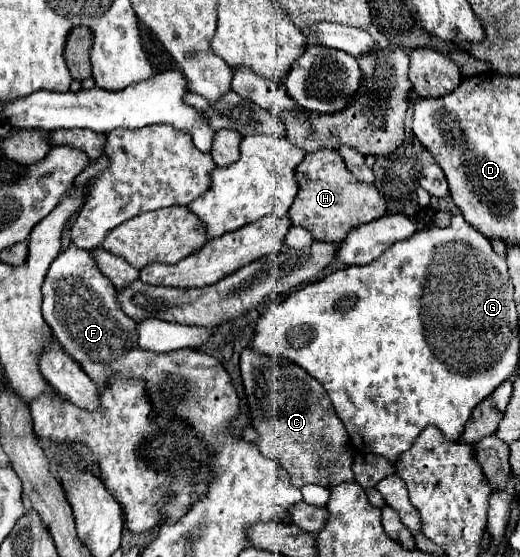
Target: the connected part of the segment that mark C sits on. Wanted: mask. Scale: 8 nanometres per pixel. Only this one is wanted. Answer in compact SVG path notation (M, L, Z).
M244 348L240 354L240 370L248 396L248 406L252 414L252 424L260 434L256 442L262 454L270 458L278 458L278 462L286 468L292 478L292 484L302 488L304 484L318 484L326 488L334 488L340 482L352 482L352 456L346 452L348 434L344 422L338 420L338 414L332 408L332 402L324 390L324 386L314 380L306 370L286 358L274 358L270 354L256 354L252 348Z

